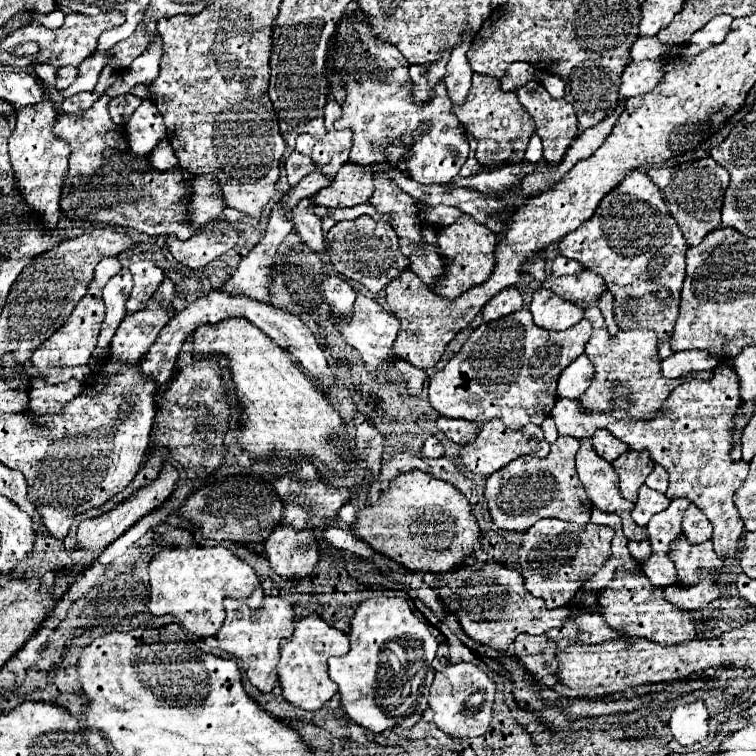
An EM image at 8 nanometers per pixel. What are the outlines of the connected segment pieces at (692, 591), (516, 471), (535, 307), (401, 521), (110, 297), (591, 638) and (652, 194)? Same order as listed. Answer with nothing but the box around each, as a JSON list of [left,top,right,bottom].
[[664,578,722,610],[484,436,592,532],[532,290,584,330],[354,470,482,572],[98,268,132,350],[576,612,622,644],[558,168,688,360]]

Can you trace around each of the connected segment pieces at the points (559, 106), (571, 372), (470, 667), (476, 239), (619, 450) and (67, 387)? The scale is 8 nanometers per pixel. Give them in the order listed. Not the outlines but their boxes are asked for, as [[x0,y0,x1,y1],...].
[[516,80,578,164],[558,354,594,400],[430,662,496,738],[430,214,496,300],[592,430,628,462],[30,378,82,412]]

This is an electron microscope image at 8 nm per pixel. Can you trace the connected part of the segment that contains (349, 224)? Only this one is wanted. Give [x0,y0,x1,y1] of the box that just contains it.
[326,216,406,294]

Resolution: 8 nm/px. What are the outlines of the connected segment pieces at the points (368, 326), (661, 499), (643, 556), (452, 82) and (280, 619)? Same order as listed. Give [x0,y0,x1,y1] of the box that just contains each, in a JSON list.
[[328,292,400,372],[632,486,670,526],[628,542,650,562],[444,28,474,104],[218,596,294,692]]

